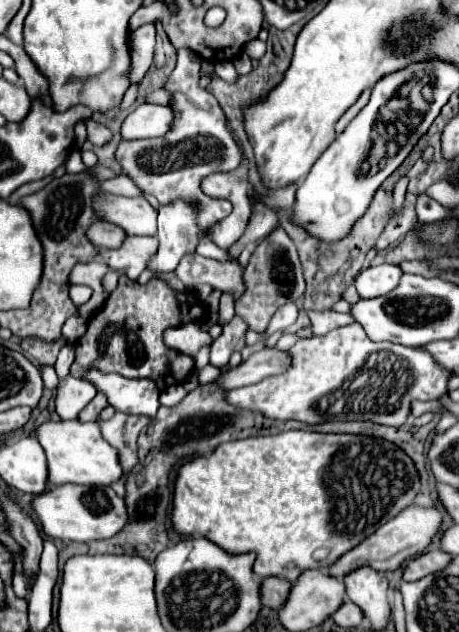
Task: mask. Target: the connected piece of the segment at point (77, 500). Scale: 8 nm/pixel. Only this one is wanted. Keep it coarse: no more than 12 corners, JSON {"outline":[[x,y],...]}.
{"outline":[[62,484],[34,498],[48,538],[106,540],[128,524],[110,486]]}

